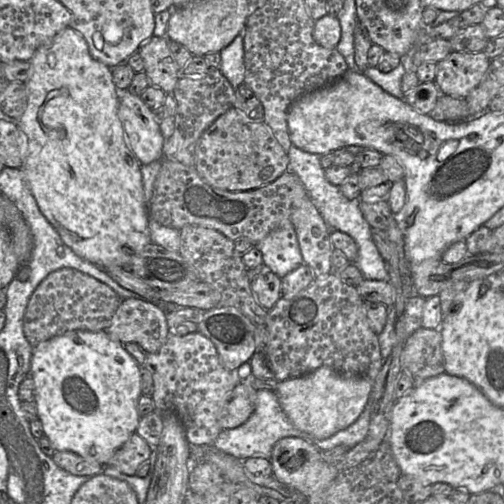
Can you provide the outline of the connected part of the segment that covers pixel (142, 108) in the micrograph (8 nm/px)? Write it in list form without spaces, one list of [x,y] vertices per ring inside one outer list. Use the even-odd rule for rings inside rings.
[[[128,90],[119,91],[119,118],[130,148],[141,165],[163,159],[166,139],[161,134],[152,110],[140,96]]]

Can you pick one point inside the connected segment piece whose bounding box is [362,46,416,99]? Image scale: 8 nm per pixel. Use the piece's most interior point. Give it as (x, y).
(390, 82)

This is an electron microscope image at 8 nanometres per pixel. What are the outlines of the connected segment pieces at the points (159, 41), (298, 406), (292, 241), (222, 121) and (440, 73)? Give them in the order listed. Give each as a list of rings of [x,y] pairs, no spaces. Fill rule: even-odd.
[[[152,36],[140,46],[138,53],[144,61],[144,72],[150,85],[159,87],[166,94],[172,94],[181,77],[181,71],[168,42],[166,37]]]
[[[327,366],[279,381],[276,394],[292,424],[318,439],[326,439],[354,423],[369,402],[373,383],[361,376],[344,376]]]
[[[292,222],[280,225],[255,246],[261,251],[263,264],[280,278],[304,263]]]
[[[231,107],[219,116],[199,138],[195,167],[199,176],[214,188],[238,192],[268,185],[288,170],[289,158],[264,122],[253,122]]]
[[[452,51],[437,63],[437,75],[434,82],[440,95],[465,99],[480,84],[490,62],[484,51]]]

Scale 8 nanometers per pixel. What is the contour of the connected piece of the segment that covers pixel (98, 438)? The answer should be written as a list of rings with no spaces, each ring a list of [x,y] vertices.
[[[86,330],[71,331],[66,334],[52,337],[49,340],[39,343],[33,348],[31,358],[30,376],[34,381],[34,401],[37,405],[38,419],[42,423],[45,436],[49,439],[55,451],[72,451],[87,459],[93,459],[103,466],[106,466],[113,454],[136,432],[141,419],[138,413],[138,401],[141,392],[142,367],[128,353],[125,346],[107,334],[105,330],[92,332]]]

